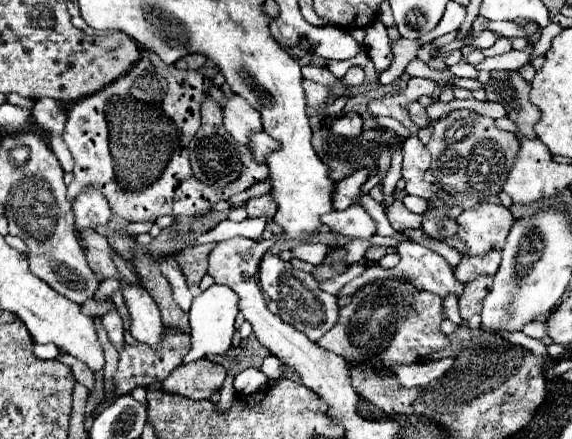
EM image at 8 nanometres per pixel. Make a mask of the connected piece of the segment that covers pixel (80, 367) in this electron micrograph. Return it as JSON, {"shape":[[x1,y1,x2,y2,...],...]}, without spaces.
{"shape":[[62,353,62,355,58,355,56,359,58,359,58,361,62,361,64,365,68,365,68,367,72,369,72,375,74,375,74,379,76,379,78,383,84,383,88,389,92,389,92,387,94,387,92,371,90,371,88,367,84,367,84,363,80,363,76,357]]}

